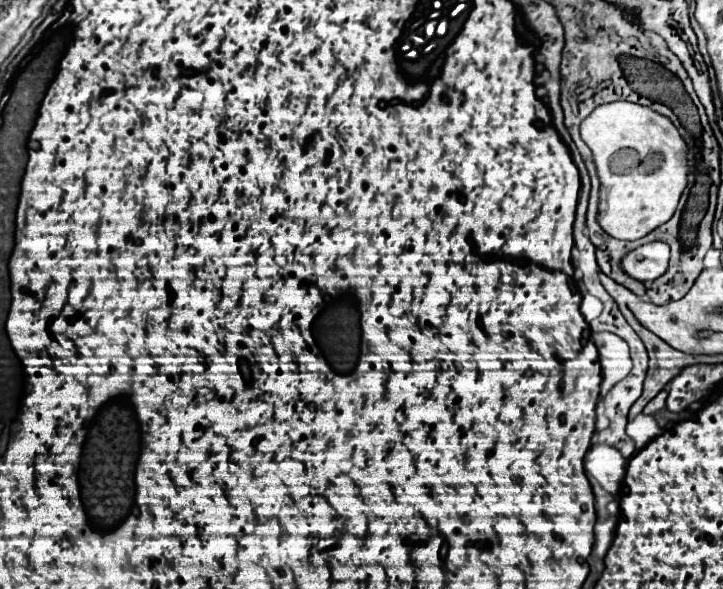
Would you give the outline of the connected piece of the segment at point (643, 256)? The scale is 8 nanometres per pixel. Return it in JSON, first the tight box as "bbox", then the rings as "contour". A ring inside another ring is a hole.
{"bbox":[621,241,669,283],"contour":[[[653,241],[629,251],[625,259],[621,259],[621,269],[631,279],[649,283],[667,271],[667,261],[669,261],[669,245],[663,241]]]}

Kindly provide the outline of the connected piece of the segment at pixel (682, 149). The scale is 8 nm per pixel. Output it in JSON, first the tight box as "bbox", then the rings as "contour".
{"bbox":[579,101,687,241],"contour":[[[615,101],[597,107],[581,123],[579,131],[581,139],[593,151],[593,161],[601,181],[597,223],[605,233],[609,233],[615,239],[635,241],[649,235],[653,229],[669,221],[669,217],[673,217],[679,197],[687,187],[687,143],[667,117],[643,105],[635,105],[629,101]]]}

